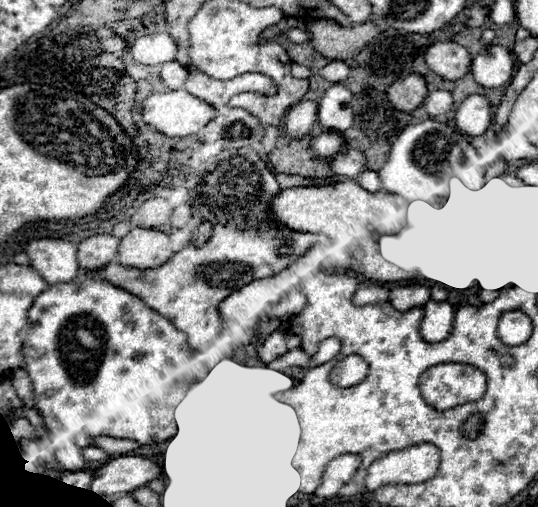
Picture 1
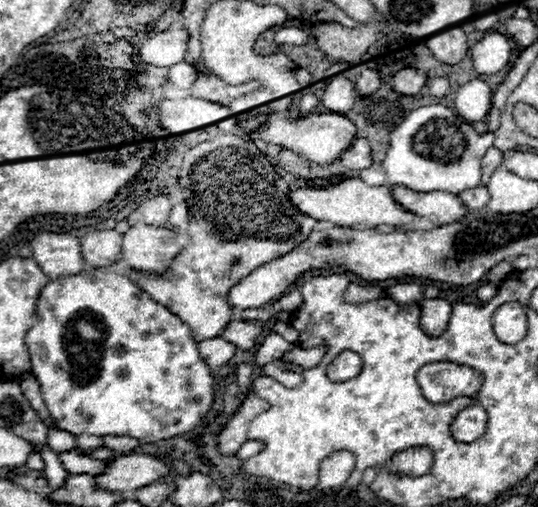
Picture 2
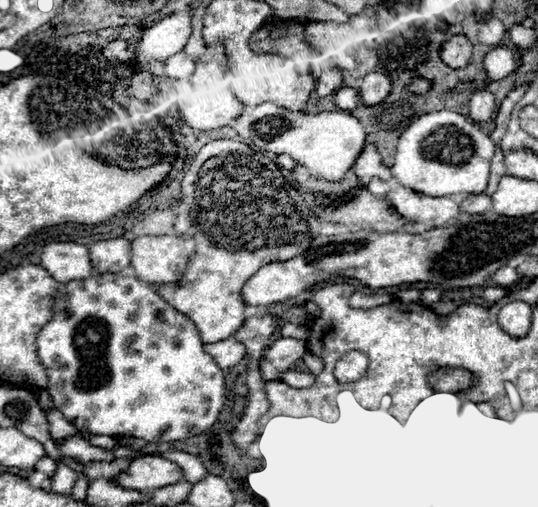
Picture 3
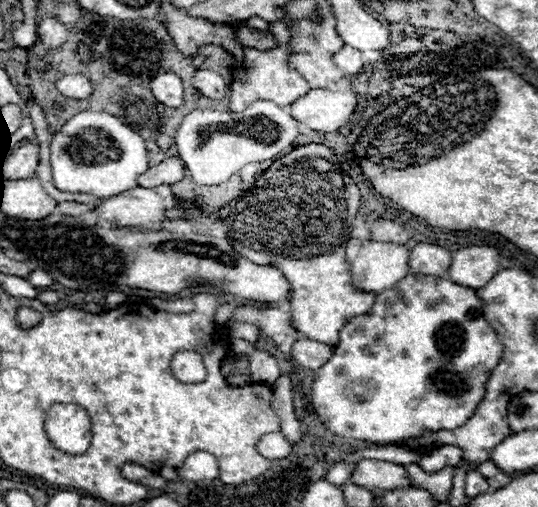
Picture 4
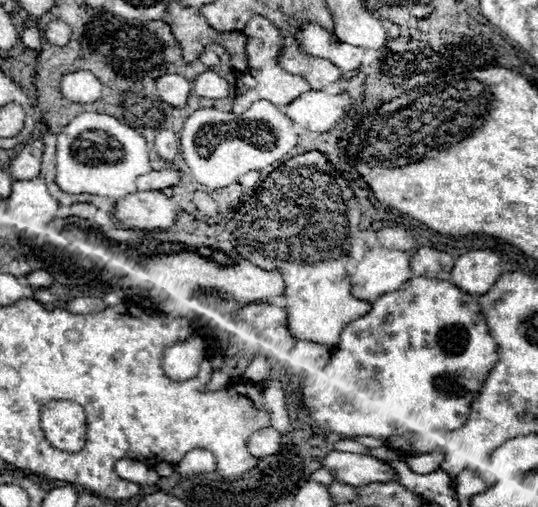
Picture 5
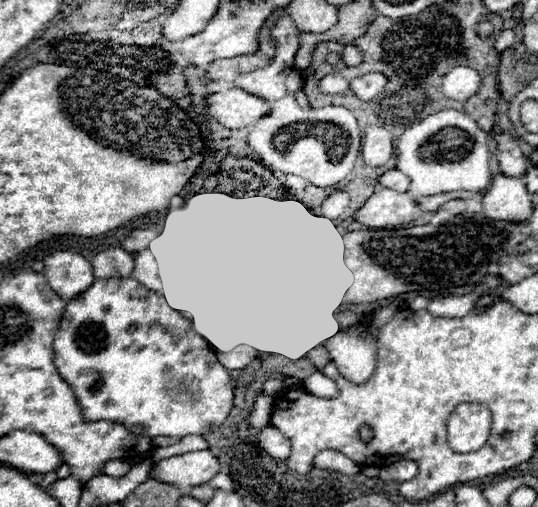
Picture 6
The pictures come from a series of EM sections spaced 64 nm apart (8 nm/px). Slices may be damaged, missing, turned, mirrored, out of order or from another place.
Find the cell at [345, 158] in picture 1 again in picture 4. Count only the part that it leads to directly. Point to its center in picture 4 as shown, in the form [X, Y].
[171, 170]

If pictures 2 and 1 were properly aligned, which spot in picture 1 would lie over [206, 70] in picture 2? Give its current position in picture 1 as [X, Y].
[201, 65]

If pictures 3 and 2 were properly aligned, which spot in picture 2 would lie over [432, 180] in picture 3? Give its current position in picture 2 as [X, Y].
[425, 174]

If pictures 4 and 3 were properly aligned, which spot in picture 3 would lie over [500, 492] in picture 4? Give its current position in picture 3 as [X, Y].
[42, 490]

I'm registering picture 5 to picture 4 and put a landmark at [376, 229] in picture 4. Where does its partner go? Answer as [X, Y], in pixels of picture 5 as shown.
[380, 231]

